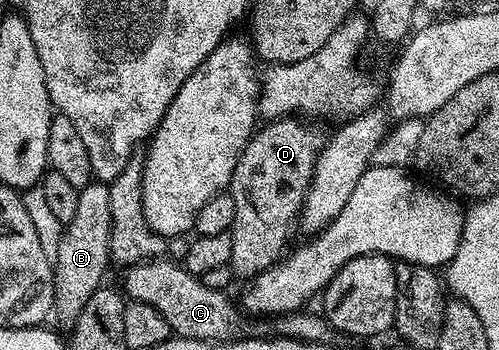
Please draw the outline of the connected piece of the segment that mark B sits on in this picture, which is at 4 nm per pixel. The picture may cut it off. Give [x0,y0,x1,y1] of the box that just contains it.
[52,180,112,324]

